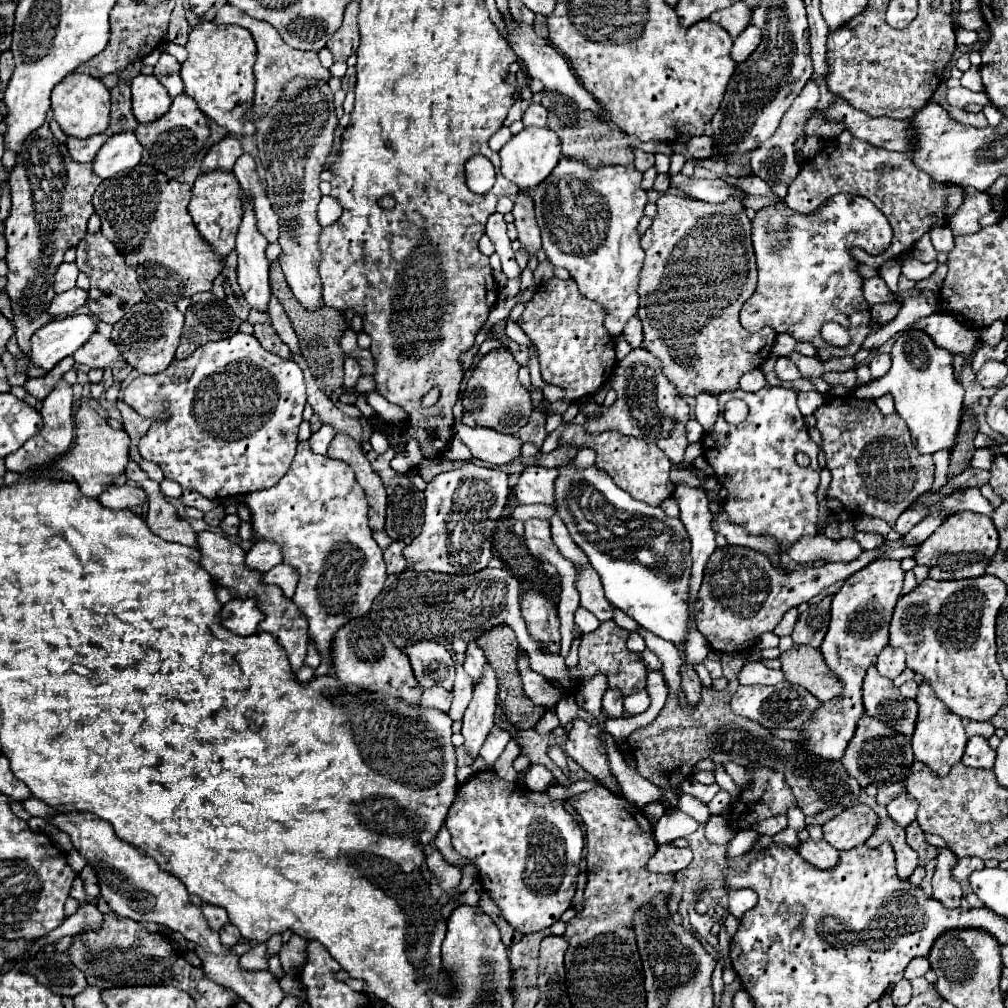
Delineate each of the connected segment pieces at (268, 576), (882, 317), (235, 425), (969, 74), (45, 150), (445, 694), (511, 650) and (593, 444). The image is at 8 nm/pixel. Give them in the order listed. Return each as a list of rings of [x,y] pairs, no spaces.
[[[278,564],[272,570],[268,570],[268,572],[262,574],[262,582],[264,584],[276,584],[276,586],[280,586],[282,592],[284,592],[284,596],[290,598],[294,594],[294,586],[298,582],[298,574],[294,574],[294,570],[290,566]]]
[[[886,302],[886,304],[878,304],[878,306],[874,306],[874,308],[870,310],[870,314],[872,314],[872,318],[874,318],[876,322],[886,324],[886,322],[890,322],[890,320],[898,314],[900,306],[902,306],[900,302]]]
[[[236,332],[230,338],[200,346],[186,360],[172,360],[164,372],[138,376],[126,386],[124,402],[144,418],[168,414],[168,418],[156,418],[150,430],[140,438],[138,448],[142,458],[158,464],[164,470],[164,476],[178,482],[182,488],[220,500],[272,488],[286,474],[296,454],[306,386],[302,368],[294,360],[282,360],[264,350],[254,336]]]
[[[970,66],[970,68],[962,74],[960,82],[962,82],[964,88],[968,88],[968,90],[972,90],[972,92],[982,92],[982,90],[984,90],[982,80],[980,80],[980,68],[978,68],[978,66]]]
[[[30,134],[22,150],[16,154],[16,166],[10,172],[10,200],[12,210],[6,218],[6,262],[10,268],[6,292],[12,300],[14,328],[18,348],[28,354],[32,334],[52,322],[48,312],[56,292],[52,290],[54,272],[62,264],[64,252],[76,246],[86,236],[86,222],[94,214],[92,194],[100,186],[100,178],[90,164],[72,160],[66,144],[54,138],[40,138]]]
[[[432,686],[432,688],[424,690],[420,704],[424,708],[438,708],[442,712],[448,712],[450,710],[450,700],[452,700],[452,692],[442,690],[440,686]]]
[[[498,626],[498,630],[488,630],[486,634],[482,634],[482,638],[476,640],[478,646],[484,650],[488,664],[496,670],[498,674],[498,706],[504,710],[506,718],[510,724],[514,724],[518,730],[530,730],[536,726],[536,722],[544,716],[546,708],[536,706],[522,690],[522,680],[518,674],[518,666],[516,666],[516,652],[518,652],[518,642],[514,638],[514,632],[510,630],[510,626]]]
[[[572,423],[568,424],[566,430],[562,432],[559,443],[576,445],[579,449],[592,448],[596,452],[596,466],[606,470],[612,476],[612,480],[622,490],[626,490],[634,500],[646,502],[650,506],[658,506],[662,500],[666,500],[674,494],[674,486],[668,478],[672,464],[666,458],[666,454],[662,454],[662,450],[658,450],[658,446],[654,446],[654,444],[648,444],[634,436],[624,436],[614,430],[606,430],[598,436],[590,436],[584,432],[581,425]]]

